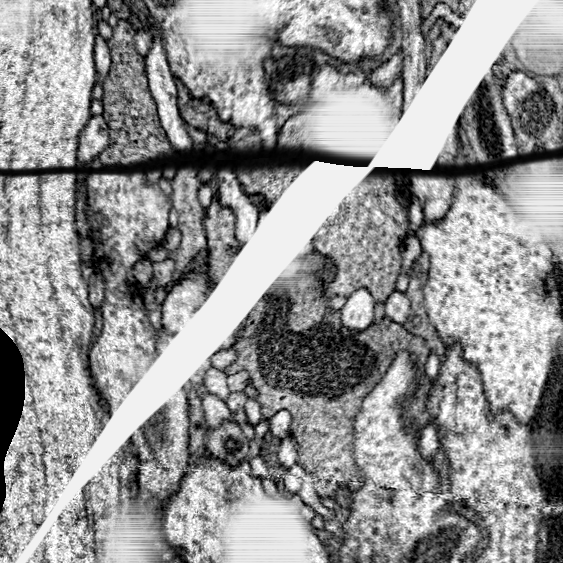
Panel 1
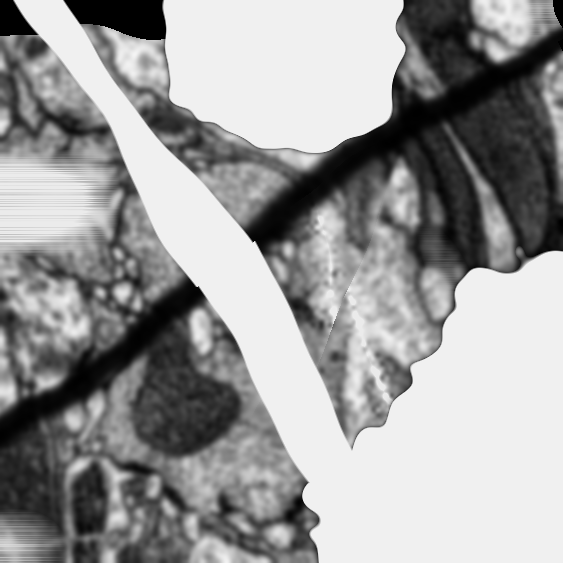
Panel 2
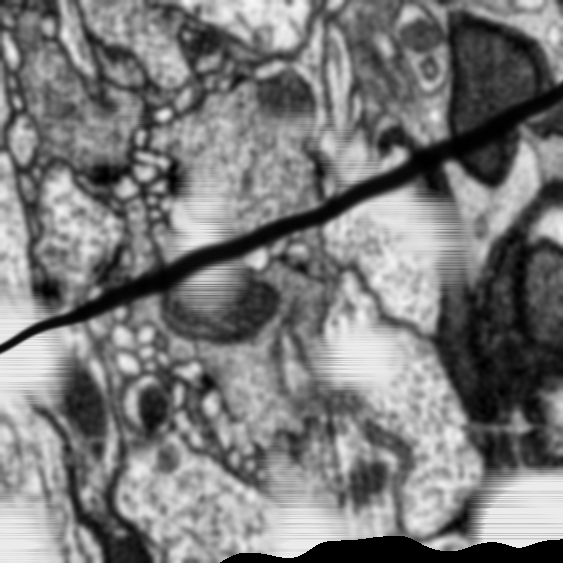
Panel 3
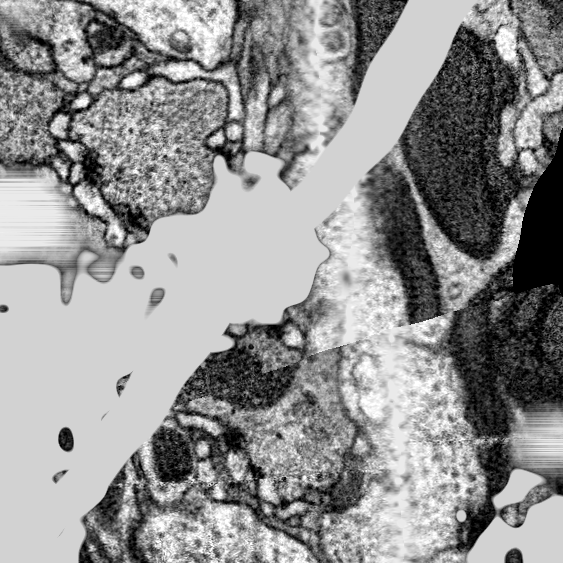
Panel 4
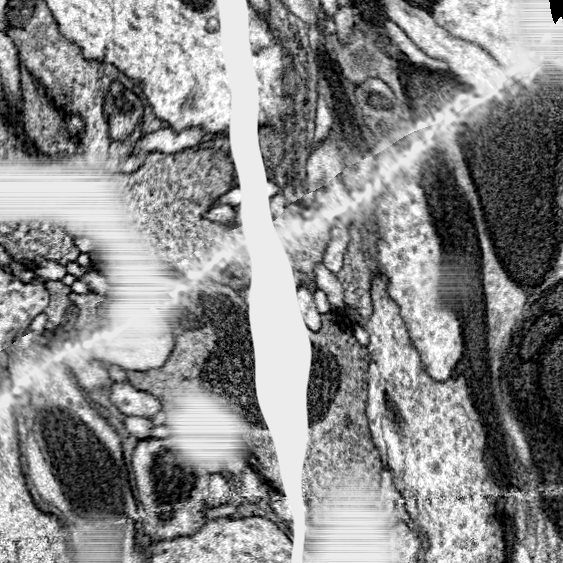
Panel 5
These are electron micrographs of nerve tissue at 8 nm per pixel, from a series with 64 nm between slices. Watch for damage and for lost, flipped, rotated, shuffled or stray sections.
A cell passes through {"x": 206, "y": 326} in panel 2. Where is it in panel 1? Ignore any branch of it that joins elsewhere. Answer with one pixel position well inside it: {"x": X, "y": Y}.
{"x": 356, "y": 314}

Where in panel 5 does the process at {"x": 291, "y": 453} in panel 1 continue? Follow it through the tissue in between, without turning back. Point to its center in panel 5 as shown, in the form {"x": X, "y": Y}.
{"x": 253, "y": 480}

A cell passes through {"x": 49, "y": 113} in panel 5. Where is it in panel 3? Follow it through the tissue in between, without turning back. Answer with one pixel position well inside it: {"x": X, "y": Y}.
{"x": 124, "y": 72}

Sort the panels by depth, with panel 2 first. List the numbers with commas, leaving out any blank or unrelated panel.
2, 5, 4, 3, 1

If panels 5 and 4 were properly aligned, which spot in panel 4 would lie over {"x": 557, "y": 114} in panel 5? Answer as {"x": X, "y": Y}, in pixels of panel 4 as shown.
{"x": 485, "y": 85}

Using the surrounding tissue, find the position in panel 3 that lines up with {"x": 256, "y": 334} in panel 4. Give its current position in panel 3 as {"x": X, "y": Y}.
{"x": 278, "y": 268}

